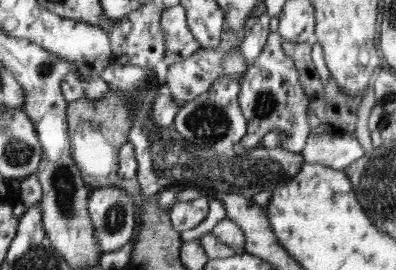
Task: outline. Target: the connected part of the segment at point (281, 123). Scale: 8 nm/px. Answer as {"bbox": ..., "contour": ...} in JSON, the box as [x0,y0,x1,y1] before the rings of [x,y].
{"bbox":[240,31,309,153],"contour":[[[278,31],[269,32],[262,52],[252,61],[249,60],[249,71],[242,77],[240,104],[248,122],[248,135],[241,142],[246,151],[257,148],[262,137],[274,129],[278,129],[286,137],[282,148],[294,153],[304,149],[309,137],[308,99],[306,99],[308,95],[301,85],[301,76],[292,57],[284,53],[282,44],[282,35]]]}

